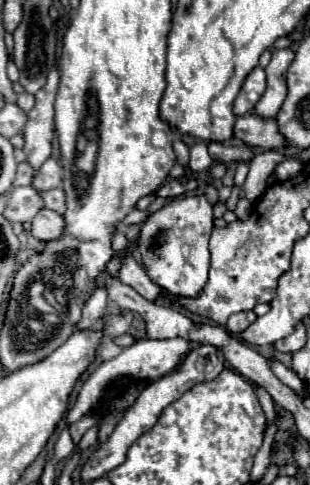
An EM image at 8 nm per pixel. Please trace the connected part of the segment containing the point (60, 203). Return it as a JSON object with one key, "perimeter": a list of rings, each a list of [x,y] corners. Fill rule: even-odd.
{"perimeter":[[[61,187],[49,189],[49,191],[45,191],[45,193],[39,191],[39,195],[41,195],[45,207],[49,207],[49,209],[53,209],[53,211],[57,211],[57,213],[63,215],[63,211],[65,211],[65,193],[63,193]]]}

